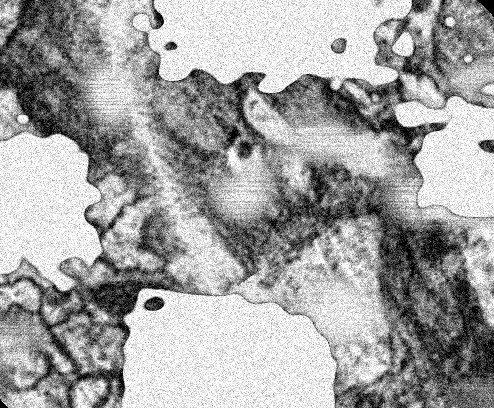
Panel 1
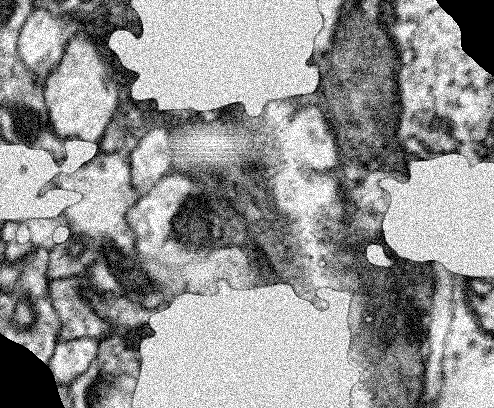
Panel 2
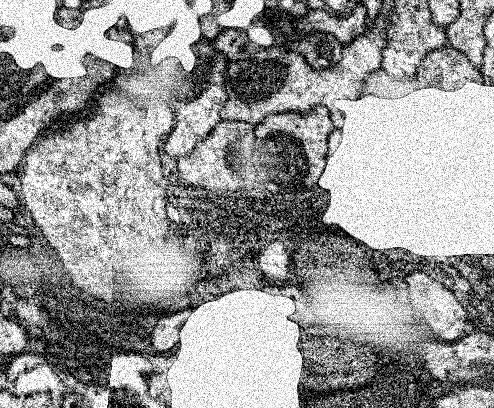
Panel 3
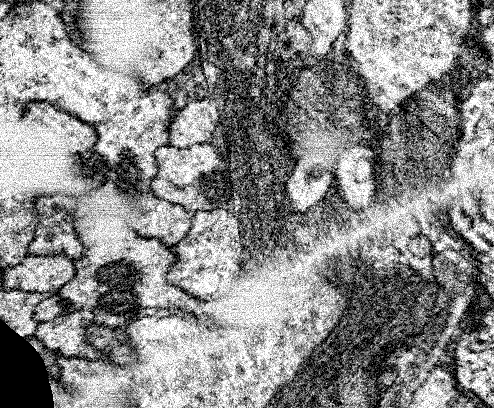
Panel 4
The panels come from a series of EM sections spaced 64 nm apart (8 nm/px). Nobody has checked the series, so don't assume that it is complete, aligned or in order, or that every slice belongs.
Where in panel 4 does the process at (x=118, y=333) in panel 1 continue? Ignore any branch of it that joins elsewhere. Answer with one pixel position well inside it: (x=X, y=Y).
(x=56, y=233)

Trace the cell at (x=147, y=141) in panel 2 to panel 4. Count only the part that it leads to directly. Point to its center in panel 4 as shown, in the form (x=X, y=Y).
(x=197, y=121)

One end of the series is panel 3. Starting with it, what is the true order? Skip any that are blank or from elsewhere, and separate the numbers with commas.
3, 1, 2, 4

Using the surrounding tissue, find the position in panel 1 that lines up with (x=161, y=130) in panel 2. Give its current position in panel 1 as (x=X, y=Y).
(x=105, y=178)

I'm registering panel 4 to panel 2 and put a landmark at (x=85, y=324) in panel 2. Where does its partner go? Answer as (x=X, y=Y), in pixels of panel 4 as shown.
(x=69, y=246)

